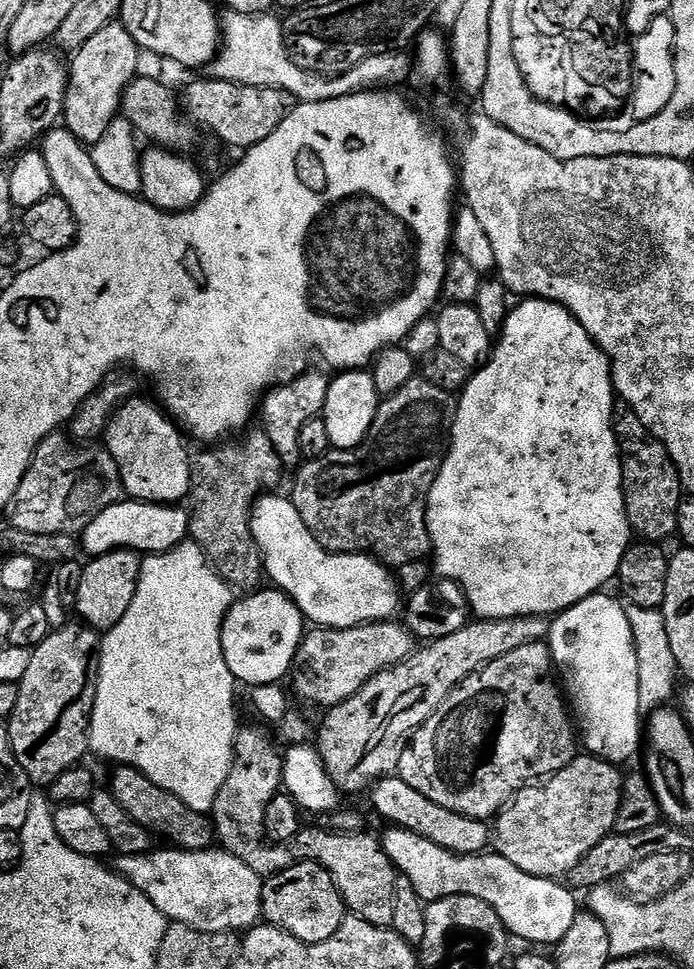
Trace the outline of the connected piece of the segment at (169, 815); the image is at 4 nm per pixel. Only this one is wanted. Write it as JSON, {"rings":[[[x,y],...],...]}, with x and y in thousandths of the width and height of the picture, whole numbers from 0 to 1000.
{"rings":[[[169,789],[156,810],[163,824],[187,844],[207,852],[220,864],[233,866],[244,872],[267,875],[271,879],[290,879],[313,870],[311,853],[305,850],[304,841],[287,838],[272,827],[245,819],[245,815],[233,815],[222,807],[193,792]]]}

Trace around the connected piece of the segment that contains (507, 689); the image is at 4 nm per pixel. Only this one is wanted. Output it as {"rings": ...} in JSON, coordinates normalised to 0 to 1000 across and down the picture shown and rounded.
{"rings":[[[788,664],[746,667],[746,671],[723,675],[684,698],[664,702],[654,713],[641,717],[624,739],[592,757],[592,766],[581,773],[573,794],[585,811],[597,811],[620,828],[631,828],[654,840],[684,846],[707,847],[751,813],[808,797],[833,779],[833,755],[808,707],[798,701],[795,672]]]}

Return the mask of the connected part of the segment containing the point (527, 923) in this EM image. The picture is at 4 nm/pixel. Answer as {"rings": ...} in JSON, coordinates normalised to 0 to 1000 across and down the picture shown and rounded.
{"rings":[[[565,852],[558,857],[561,859],[550,863],[553,880],[562,885],[562,890],[569,894],[572,901],[581,907],[588,908],[591,914],[597,914],[597,918],[605,924],[607,929],[621,931],[644,925],[695,927],[695,931],[700,931],[700,935],[710,937],[718,943],[718,947],[723,947],[726,957],[742,969],[745,966],[749,970],[762,970],[767,973],[762,975],[767,976],[784,976],[778,974],[790,973],[790,975],[794,975],[811,968],[820,962],[821,956],[827,956],[827,947],[833,940],[833,934],[830,934],[831,922],[817,911],[801,906],[758,902],[752,898],[746,898],[746,894],[741,894],[741,890],[729,890],[729,885],[723,885],[719,881],[707,881],[709,883],[703,883],[705,881],[661,883],[602,861],[588,859],[584,854]]]}

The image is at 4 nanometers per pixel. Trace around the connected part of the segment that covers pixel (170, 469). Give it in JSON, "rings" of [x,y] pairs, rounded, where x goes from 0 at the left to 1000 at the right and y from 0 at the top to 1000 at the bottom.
{"rings":[[[202,412],[180,413],[171,418],[171,421],[157,431],[156,442],[151,443],[147,451],[148,457],[170,481],[180,513],[205,519],[258,521],[277,511],[278,472],[274,466],[271,471],[271,462],[265,459],[267,451],[261,443],[244,432],[235,420],[226,419],[218,412],[216,414]]]}

